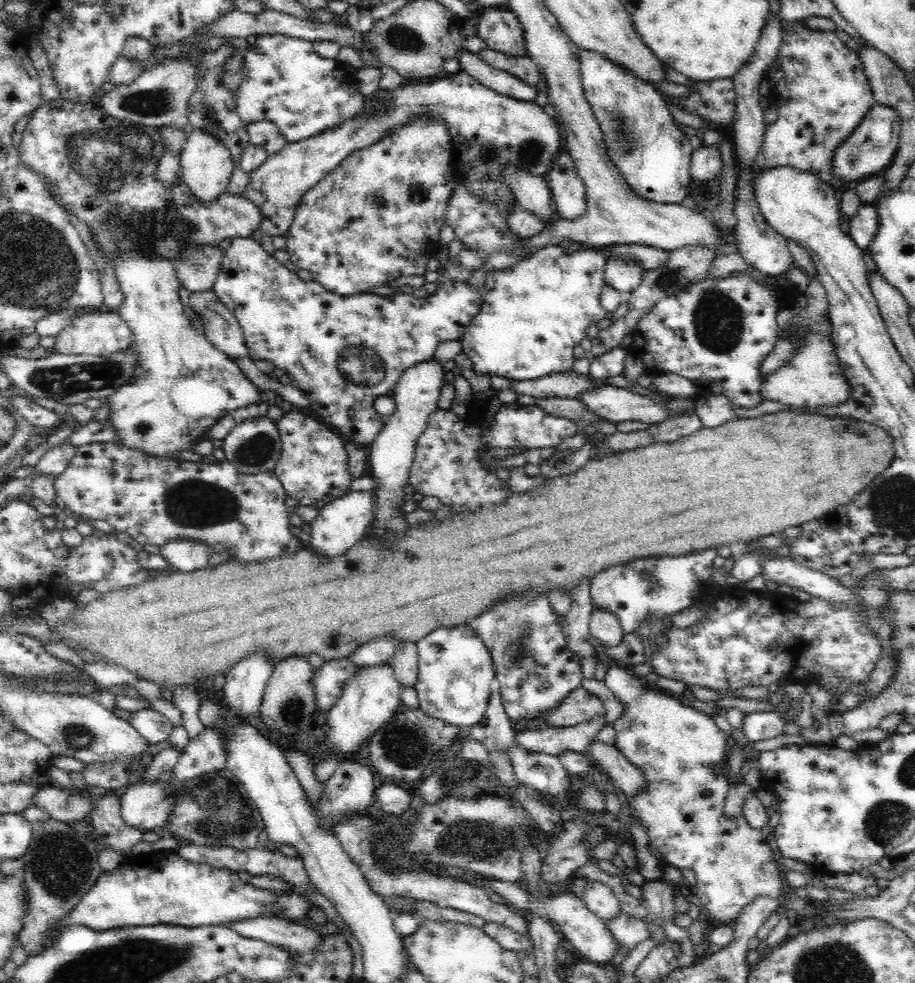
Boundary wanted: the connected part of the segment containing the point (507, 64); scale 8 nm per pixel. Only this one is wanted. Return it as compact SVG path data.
M486 47L483 50L476 52L474 57L482 61L482 63L494 69L506 72L535 88L540 79L539 68L532 62L530 56L510 57Z

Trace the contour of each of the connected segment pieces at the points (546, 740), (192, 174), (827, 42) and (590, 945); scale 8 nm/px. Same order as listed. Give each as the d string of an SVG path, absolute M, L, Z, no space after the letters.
M600 716L596 720L568 726L566 729L555 727L544 728L544 730L528 730L526 728L515 734L515 744L522 750L538 754L556 755L566 749L586 753L589 739L594 740L594 736L604 724L604 716Z
M189 128L186 131L186 138L179 154L179 167L182 182L191 191L193 199L200 199L204 203L209 203L220 194L224 194L230 174L235 169L228 147L212 134L198 128Z
M804 21L789 22L784 30L782 47L776 61L764 77L771 85L766 103L774 106L779 116L775 122L765 125L762 144L756 153L754 164L756 168L764 170L787 166L808 171L809 174L820 178L820 181L828 182L838 192L843 191L846 187L831 172L834 150L854 132L855 127L862 123L868 112L876 105L863 63L841 42L835 32L810 28Z
M476 874L463 880L484 891L491 891L498 896L502 896L508 906L524 916L535 914L542 920L545 918L553 926L558 926L557 928L560 928L559 931L564 934L566 940L574 946L573 950L576 954L585 958L587 962L603 965L612 962L612 958L616 958L616 952L620 950L620 945L616 944L616 937L612 936L612 931L608 929L608 925L597 914L588 909L583 899L574 894L540 897L540 895L528 893L528 889L524 889L522 882L506 882L494 877L474 878L474 876Z

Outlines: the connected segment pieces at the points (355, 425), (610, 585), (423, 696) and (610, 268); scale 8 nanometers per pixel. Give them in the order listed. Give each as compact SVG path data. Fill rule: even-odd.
M251 236L246 238L231 239L230 246L223 252L223 257L219 262L218 273L215 274L212 289L216 291L216 296L220 301L230 309L239 323L242 331L244 342L248 352L247 356L254 361L268 361L275 368L280 368L283 374L290 378L290 383L294 388L307 394L307 407L310 412L321 416L320 420L332 427L332 430L339 432L352 444L359 447L368 448L369 444L376 438L376 435L383 427L385 418L374 409L374 402L380 396L387 396L388 392L393 389L400 375L410 368L410 366L434 358L438 346L443 342L452 340L460 341L464 336L464 329L480 312L484 294L473 291L467 285L468 281L455 282L451 278L446 281L440 288L437 288L432 294L427 294L423 298L413 297L410 293L397 293L394 295L378 295L377 293L360 293L342 297L336 293L326 290L318 281L304 281L298 277L297 273L290 271L284 264L276 261L271 254L266 252L261 244Z
M708 548L708 550L698 550L686 556L660 556L660 558L636 558L632 562L624 562L624 564L616 564L608 570L604 570L602 574L596 574L591 582L592 602L596 608L608 609L614 613L616 618L620 619L623 632L636 632L636 622L640 618L646 618L658 610L670 610L670 614L684 610L694 606L694 600L698 594L702 594L702 582L700 578L710 578L710 570L713 569L714 559L718 556L716 548ZM642 570L654 571L655 578L650 582L642 581L639 572Z
M464 627L437 628L421 638L417 642L417 648L419 666L414 687L420 710L428 716L440 718L458 728L476 726L484 716L490 696L490 683L494 682L495 676L494 669L492 669L492 656L488 653L488 648L483 645L480 637Z
M610 256L605 264L604 282L629 294L642 282L646 271L638 261Z

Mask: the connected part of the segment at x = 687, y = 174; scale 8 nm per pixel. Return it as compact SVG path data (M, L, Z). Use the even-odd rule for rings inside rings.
M581 50L580 75L584 99L604 133L604 144L610 148L610 157L630 189L652 202L682 204L692 184L691 154L695 143L678 130L680 125L676 124L660 91L648 82L641 81L636 74L629 73L624 66L609 60L604 54L596 53L596 50Z

